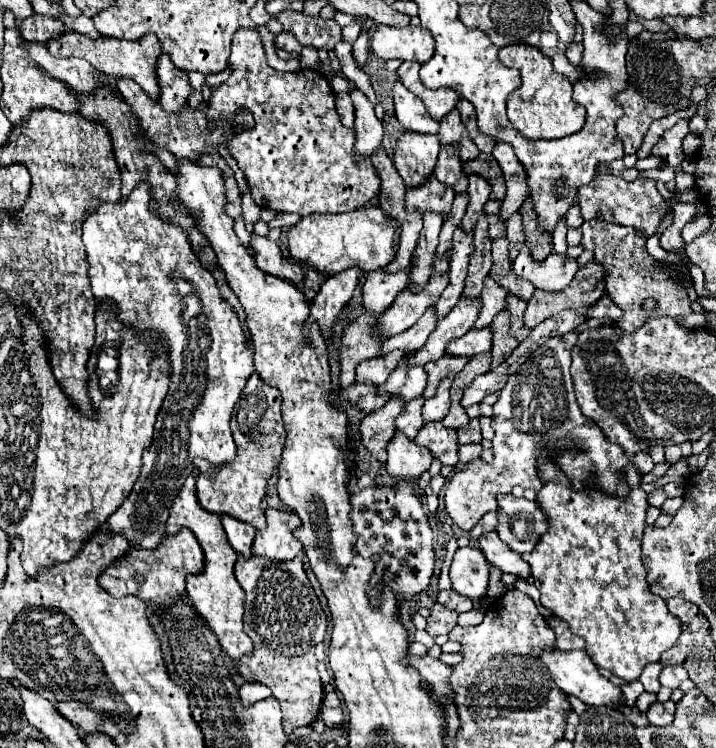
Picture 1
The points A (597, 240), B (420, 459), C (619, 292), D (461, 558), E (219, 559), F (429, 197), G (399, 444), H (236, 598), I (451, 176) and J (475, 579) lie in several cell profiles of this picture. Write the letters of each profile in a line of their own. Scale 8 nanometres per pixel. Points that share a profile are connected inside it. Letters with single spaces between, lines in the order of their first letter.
A C
B G
D J
E H
F
I

